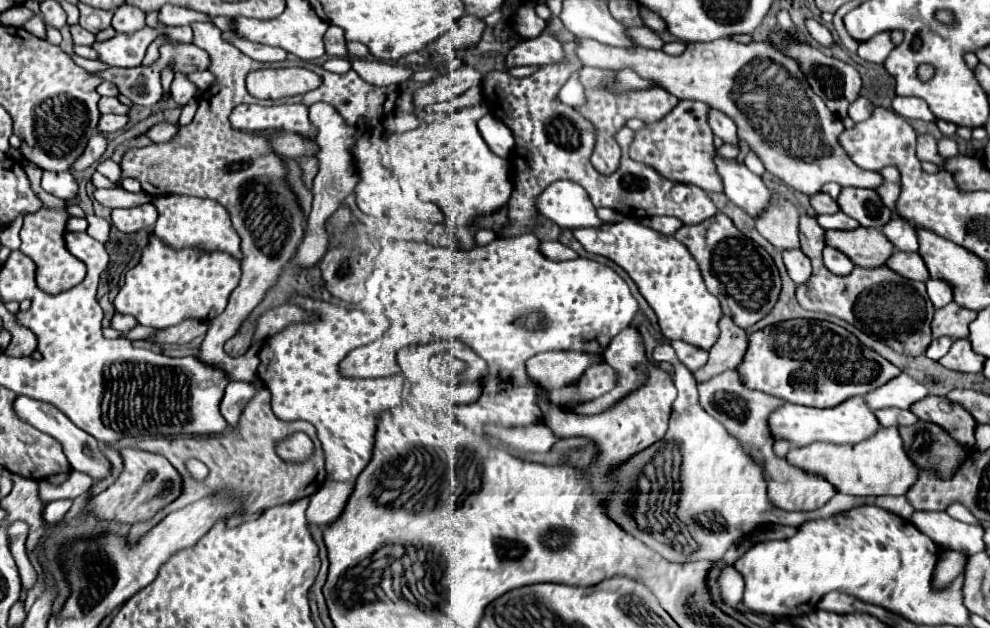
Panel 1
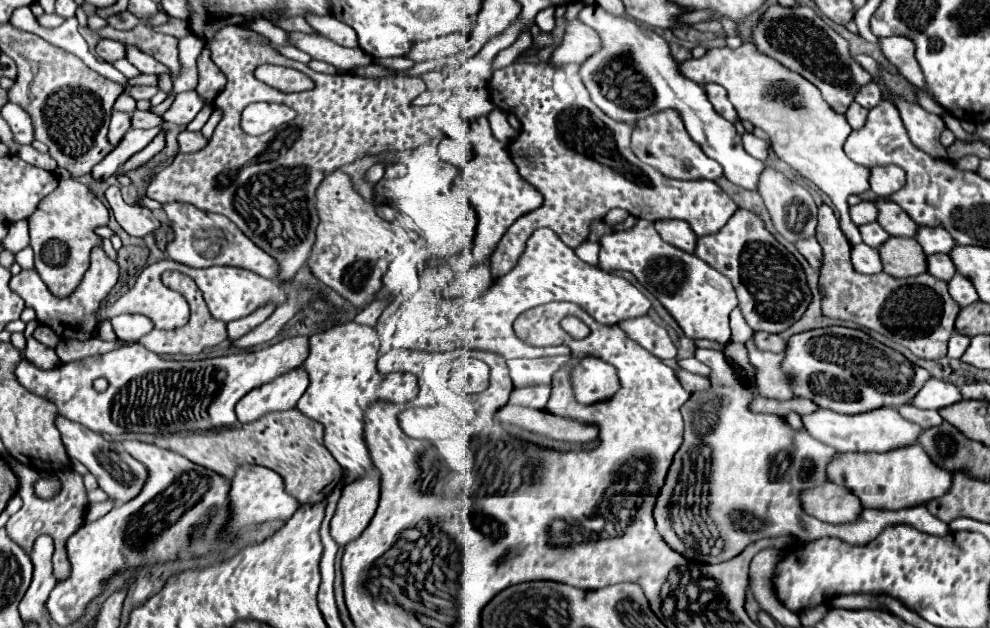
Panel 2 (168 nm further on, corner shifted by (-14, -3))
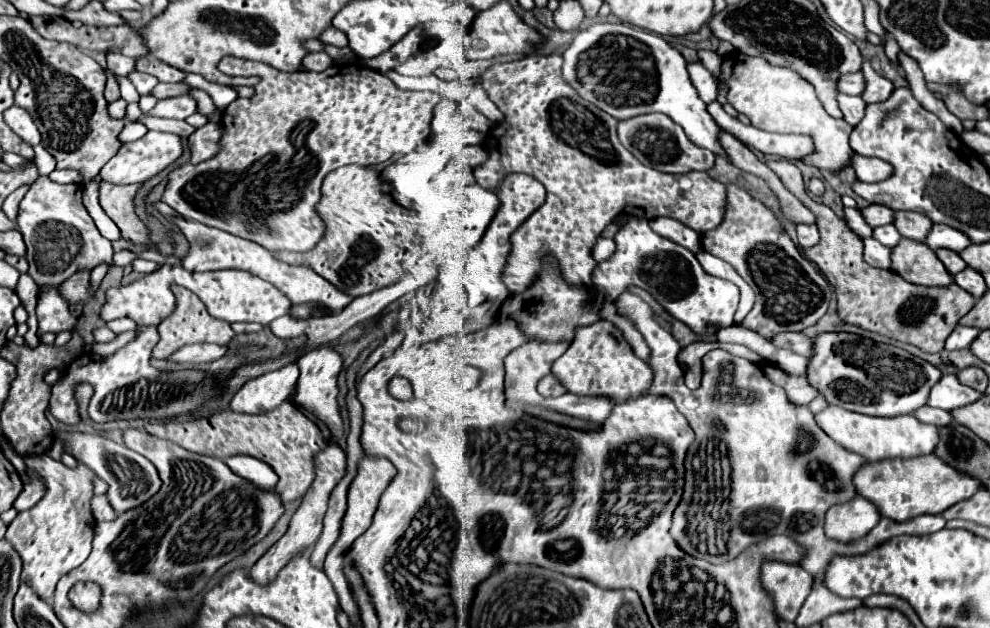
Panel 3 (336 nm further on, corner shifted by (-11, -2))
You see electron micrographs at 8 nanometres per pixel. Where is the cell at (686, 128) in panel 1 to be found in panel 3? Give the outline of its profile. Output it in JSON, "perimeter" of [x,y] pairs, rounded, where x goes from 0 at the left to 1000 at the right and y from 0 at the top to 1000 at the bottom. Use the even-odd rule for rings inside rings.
{"perimeter":[[[656,180],[633,193],[625,193],[623,212],[631,237],[635,237],[654,266],[660,266],[668,275],[690,279],[696,272],[716,272],[722,260],[722,247],[718,240],[706,237],[702,228],[698,228],[690,205],[670,180]]]}

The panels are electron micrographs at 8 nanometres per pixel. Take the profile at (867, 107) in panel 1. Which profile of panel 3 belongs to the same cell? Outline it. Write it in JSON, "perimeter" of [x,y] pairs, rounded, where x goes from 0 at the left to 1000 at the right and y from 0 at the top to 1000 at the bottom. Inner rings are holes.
{"perimeter":[[[866,113],[864,119],[854,119],[852,126],[847,126],[847,145],[854,151],[866,151],[870,154],[874,145],[874,123],[870,113]]]}

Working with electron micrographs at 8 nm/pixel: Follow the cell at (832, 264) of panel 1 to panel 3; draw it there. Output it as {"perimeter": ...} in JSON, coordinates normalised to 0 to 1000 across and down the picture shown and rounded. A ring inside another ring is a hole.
{"perimeter":[[[874,381],[872,387],[874,387],[872,412],[876,422],[886,425],[886,428],[898,428],[900,425],[900,412],[898,412],[900,396],[898,393],[890,393],[890,387],[886,387],[884,381]]]}

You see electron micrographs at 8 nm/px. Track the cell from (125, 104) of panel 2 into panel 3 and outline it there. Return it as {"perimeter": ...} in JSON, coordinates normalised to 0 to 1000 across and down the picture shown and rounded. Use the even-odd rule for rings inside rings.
{"perimeter":[[[108,113],[108,139],[106,139],[106,158],[108,158],[108,164],[114,164],[114,161],[118,161],[118,158],[122,158],[122,148],[120,148],[120,135],[118,135],[118,129],[114,126],[114,116],[112,113]]]}

